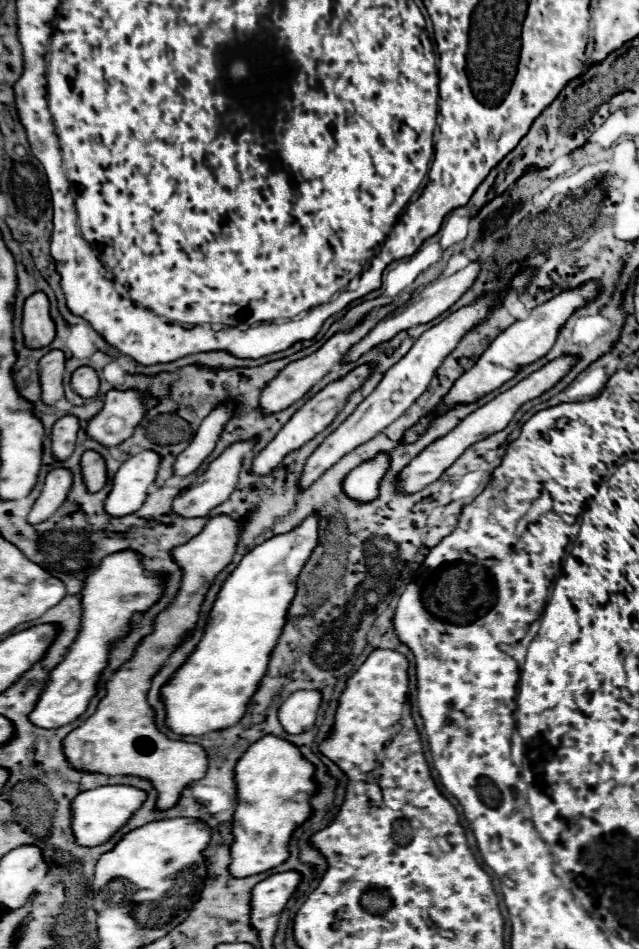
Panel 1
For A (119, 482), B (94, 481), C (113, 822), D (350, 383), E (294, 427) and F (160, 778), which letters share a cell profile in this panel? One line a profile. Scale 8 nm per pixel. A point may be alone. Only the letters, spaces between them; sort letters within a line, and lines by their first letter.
A
B
C
D E
F

